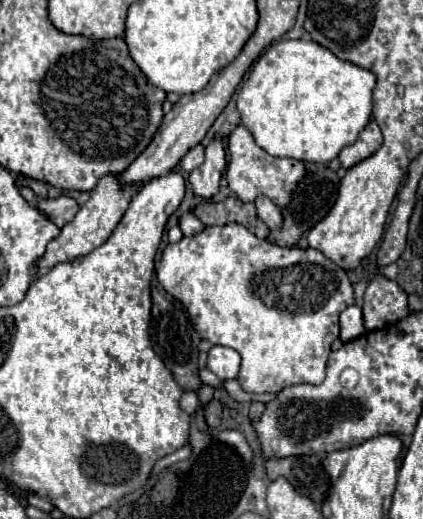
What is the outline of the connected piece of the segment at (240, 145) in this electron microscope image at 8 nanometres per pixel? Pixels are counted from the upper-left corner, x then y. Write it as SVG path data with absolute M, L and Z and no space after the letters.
M239 125L227 143L229 149L229 165L227 165L227 183L229 189L245 203L253 203L259 195L269 197L279 209L285 209L291 203L291 195L297 189L297 183L305 177L305 165L297 159L279 159L271 157L267 151L263 151L247 127Z

